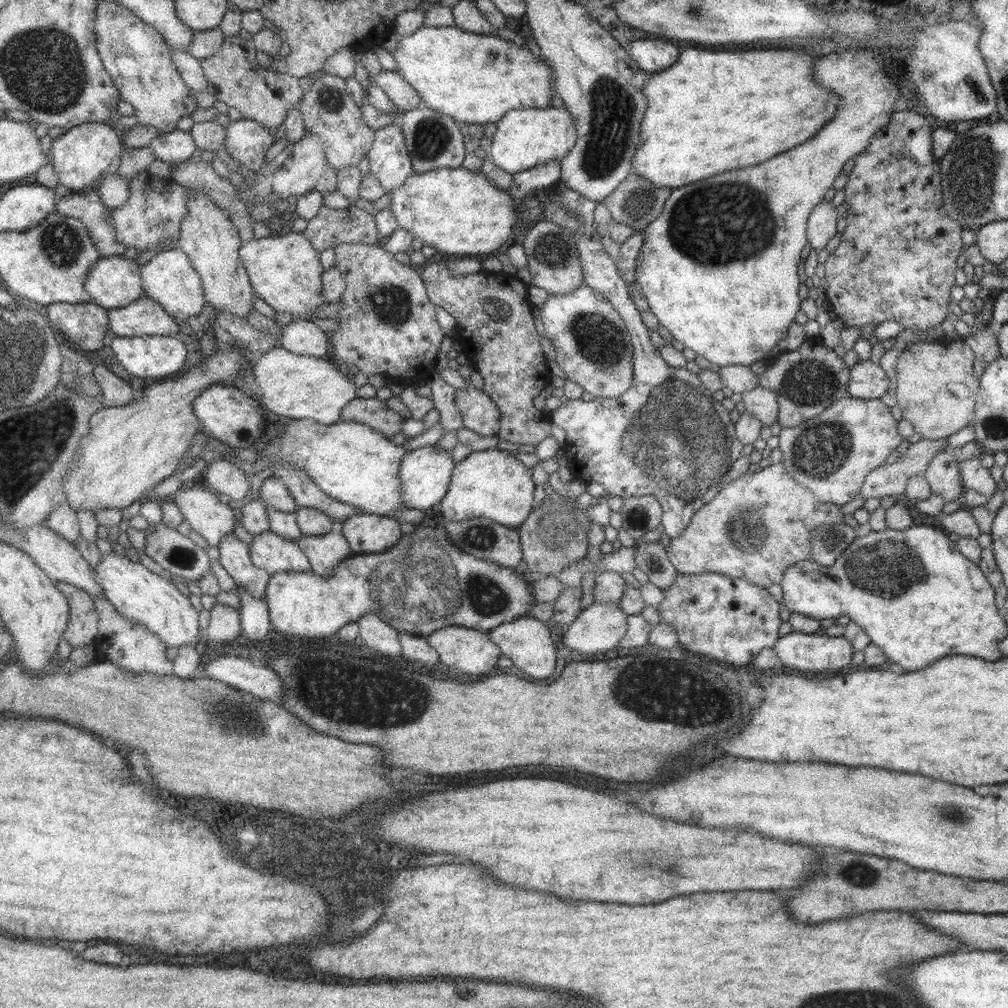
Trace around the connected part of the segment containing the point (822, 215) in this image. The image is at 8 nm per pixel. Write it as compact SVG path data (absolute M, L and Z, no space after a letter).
M819 201L807 219L807 243L811 250L823 250L829 239L836 233L837 214L831 202Z

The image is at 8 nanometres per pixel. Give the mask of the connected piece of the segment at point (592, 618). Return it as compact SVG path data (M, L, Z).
M591 604L583 609L579 616L567 626L562 634L564 646L577 654L595 655L605 653L611 648L615 648L619 639L627 630L627 614L623 612L618 604Z

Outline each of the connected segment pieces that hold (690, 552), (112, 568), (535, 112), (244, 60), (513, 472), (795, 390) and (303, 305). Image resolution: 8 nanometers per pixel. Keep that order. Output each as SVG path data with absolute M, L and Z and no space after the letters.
M782 462L777 464L771 463L770 465L761 468L758 472L747 471L745 474L739 476L739 478L724 481L724 485L720 487L720 491L707 504L701 505L693 513L693 516L691 516L690 521L682 530L682 533L677 538L670 539L668 547L664 547L664 549L668 555L669 562L675 567L677 573L719 573L730 578L743 578L755 586L761 586L767 589L770 584L780 584L784 570L788 566L803 560L811 561L811 533L824 524L844 524L843 520L845 520L845 518L843 515L844 513L841 512L841 507L839 505L817 502L816 498L811 494L810 490L807 490L806 486L800 485L793 477L790 477L785 472L785 467Z
M111 550L104 554L101 564L94 569L94 577L105 590L109 601L125 616L145 624L149 630L161 637L167 645L179 648L197 643L197 610L189 603L188 596L181 594L169 579L161 578L139 562L133 562Z
M551 106L539 109L512 109L505 112L496 124L486 158L511 175L545 162L560 162L575 145L573 120L563 106L559 109Z
M239 9L228 10L219 21L218 27L226 32L225 43L221 52L215 53L206 59L200 59L200 67L204 74L207 90L228 107L237 109L243 119L250 119L267 130L276 130L285 120L287 112L293 104L299 102L300 98L311 88L313 79L311 77L295 78L290 74L267 71L261 67L255 59L256 49L253 48L251 40L240 37L240 20L242 11Z
M500 449L471 451L461 462L454 463L447 492L439 503L439 518L462 521L471 518L486 518L497 524L517 528L527 518L533 501L531 469L515 459L512 453Z
M806 337L797 350L779 352L779 358L758 375L758 386L771 390L775 394L778 403L776 422L781 427L791 428L817 414L821 414L823 410L836 401L849 397L847 393L849 379L849 367L843 363L843 359L831 347L825 346L823 343L819 344L819 342L815 344L813 337Z
M301 228L283 235L267 237L241 243L238 254L248 274L255 296L273 308L274 312L287 312L297 319L313 320L317 317L317 308L326 304L322 297L322 266L319 264L319 252L301 233Z

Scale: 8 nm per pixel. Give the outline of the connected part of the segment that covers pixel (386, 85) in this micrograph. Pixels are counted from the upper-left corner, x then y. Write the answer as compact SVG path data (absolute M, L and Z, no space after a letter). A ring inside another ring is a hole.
M383 69L376 75L369 75L369 82L371 81L381 87L388 99L399 108L399 112L412 110L422 103L416 90L395 71L385 71Z

